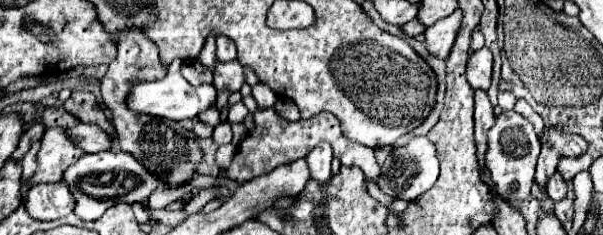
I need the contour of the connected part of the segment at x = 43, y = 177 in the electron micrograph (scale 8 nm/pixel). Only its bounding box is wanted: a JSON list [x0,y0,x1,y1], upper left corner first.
[27,127,83,187]

